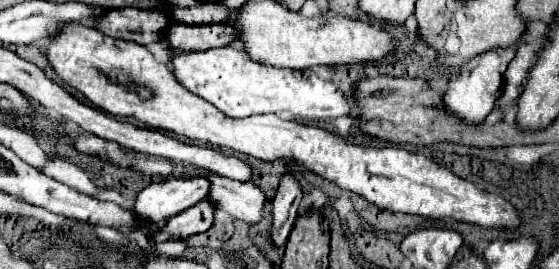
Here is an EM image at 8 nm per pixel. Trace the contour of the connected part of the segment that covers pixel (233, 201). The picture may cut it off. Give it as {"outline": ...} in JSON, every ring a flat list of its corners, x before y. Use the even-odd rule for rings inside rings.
{"outline":[[184,167,184,177,208,177,210,191,206,199,216,201,216,209,224,209,234,219,242,219,246,223,260,221,264,193,256,185,220,177,218,173,208,173,200,167]]}

